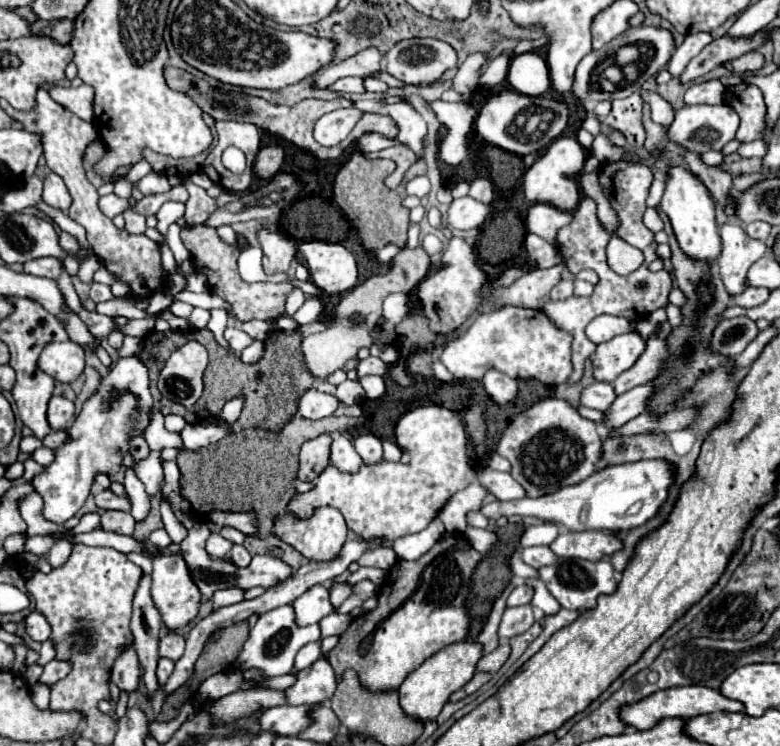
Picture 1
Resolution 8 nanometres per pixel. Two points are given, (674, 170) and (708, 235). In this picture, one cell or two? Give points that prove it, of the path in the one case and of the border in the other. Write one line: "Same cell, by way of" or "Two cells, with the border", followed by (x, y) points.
Same cell, by way of (709, 234)

